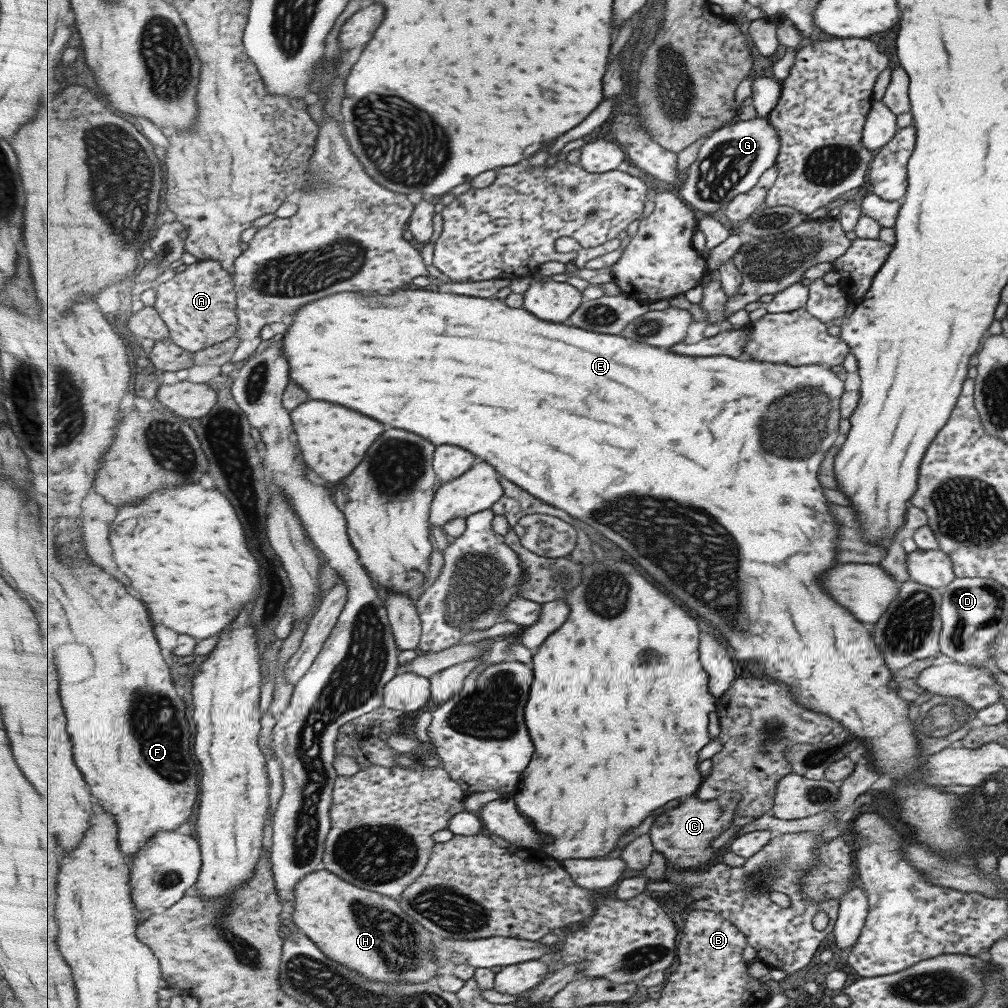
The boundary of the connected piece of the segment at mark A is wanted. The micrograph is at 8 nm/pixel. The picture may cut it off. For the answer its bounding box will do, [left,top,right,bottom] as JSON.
[154,261,239,352]

